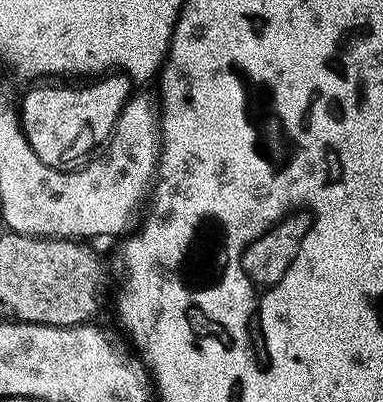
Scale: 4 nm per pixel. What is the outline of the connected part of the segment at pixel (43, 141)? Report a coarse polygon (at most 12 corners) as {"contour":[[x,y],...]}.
{"contour":[[128,74],[43,83],[21,128],[45,166],[72,172],[112,136]]}

